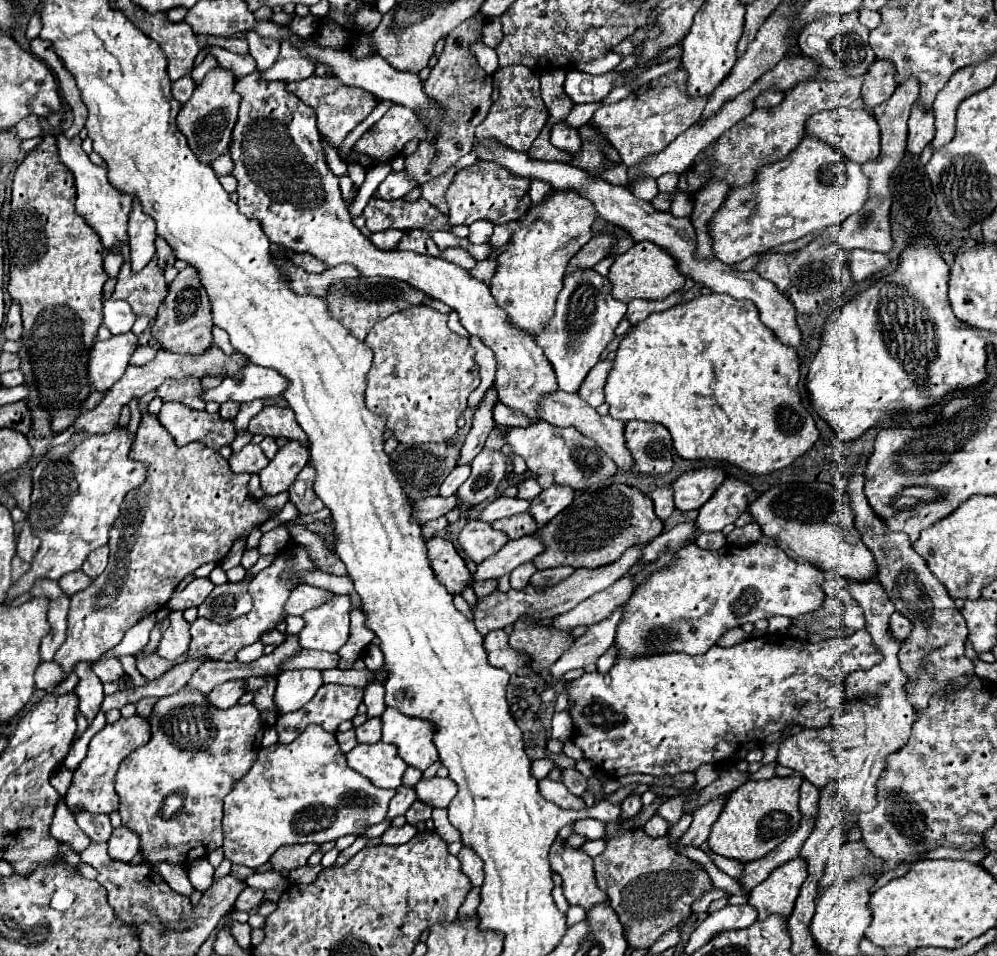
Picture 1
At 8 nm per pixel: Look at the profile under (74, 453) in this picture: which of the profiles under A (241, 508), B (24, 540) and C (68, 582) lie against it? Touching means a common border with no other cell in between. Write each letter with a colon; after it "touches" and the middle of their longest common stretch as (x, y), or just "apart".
A: touches (131, 489)
B: touches (35, 536)
C: touches (67, 572)

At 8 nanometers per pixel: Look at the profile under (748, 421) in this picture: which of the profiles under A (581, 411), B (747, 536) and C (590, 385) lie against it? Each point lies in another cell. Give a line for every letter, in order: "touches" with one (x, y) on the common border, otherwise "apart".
A: touches (616, 418)
B: apart
C: touches (605, 382)

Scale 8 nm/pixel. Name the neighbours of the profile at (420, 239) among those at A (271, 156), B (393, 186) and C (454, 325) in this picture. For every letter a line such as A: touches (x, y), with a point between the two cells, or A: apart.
A: touches (418, 252)
B: apart
C: apart

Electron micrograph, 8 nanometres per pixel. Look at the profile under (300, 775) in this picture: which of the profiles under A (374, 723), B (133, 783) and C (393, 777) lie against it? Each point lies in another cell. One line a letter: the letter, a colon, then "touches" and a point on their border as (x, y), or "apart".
A: apart
B: touches (230, 790)
C: touches (365, 776)

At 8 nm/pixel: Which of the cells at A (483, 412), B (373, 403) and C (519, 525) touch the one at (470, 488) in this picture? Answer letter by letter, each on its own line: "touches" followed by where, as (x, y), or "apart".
A: touches (477, 455)
B: apart
C: apart

